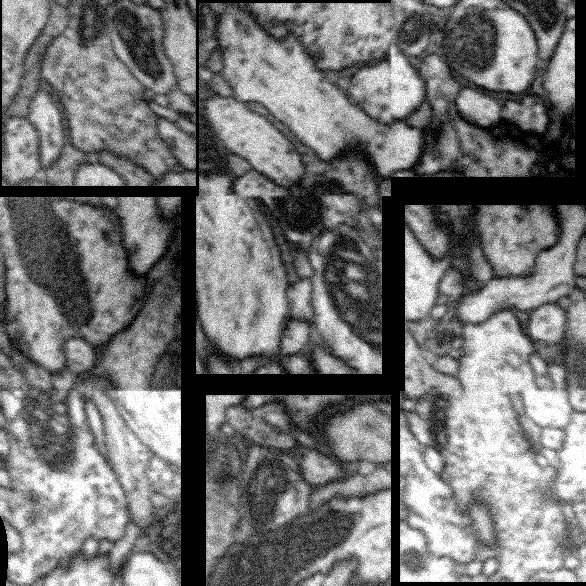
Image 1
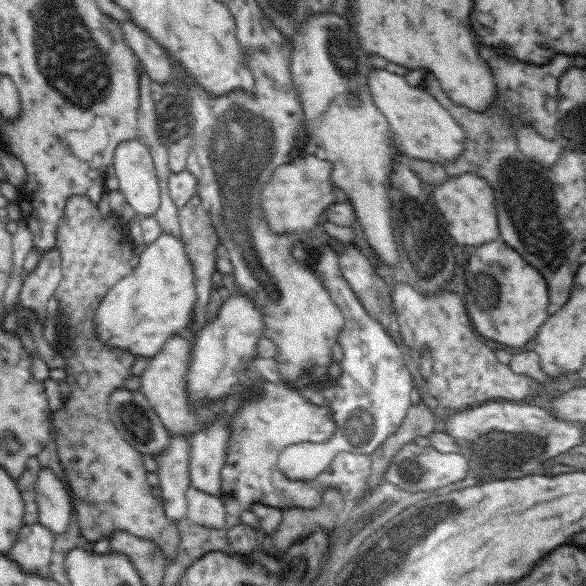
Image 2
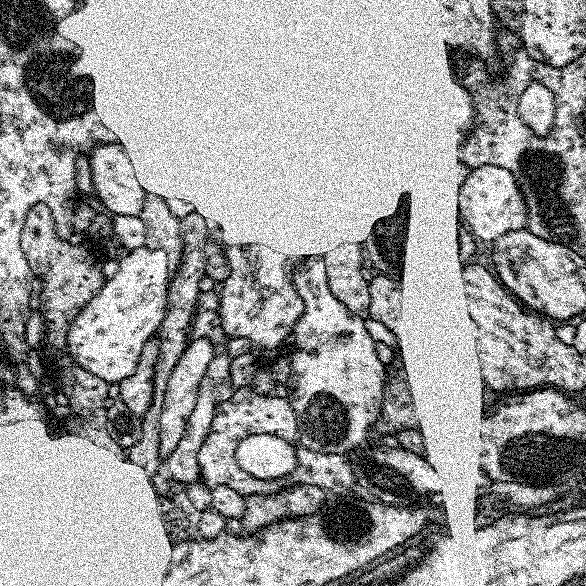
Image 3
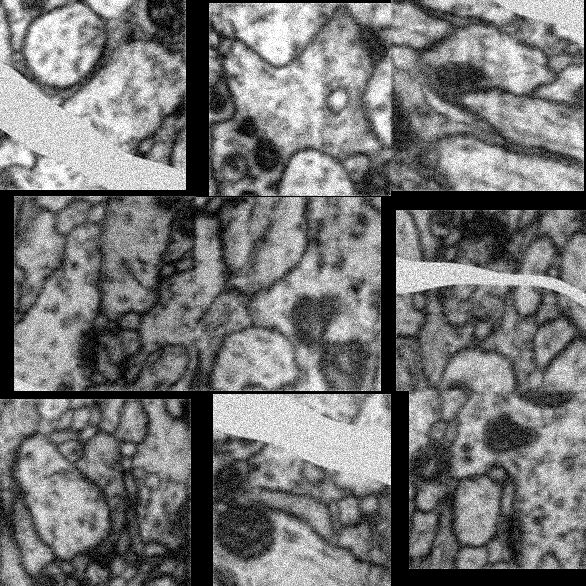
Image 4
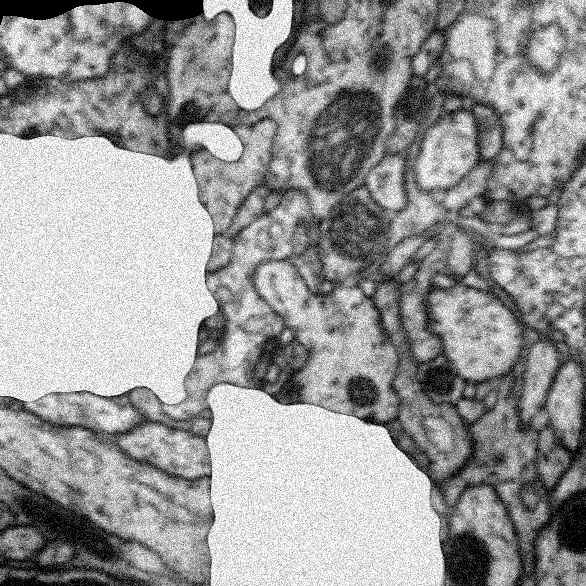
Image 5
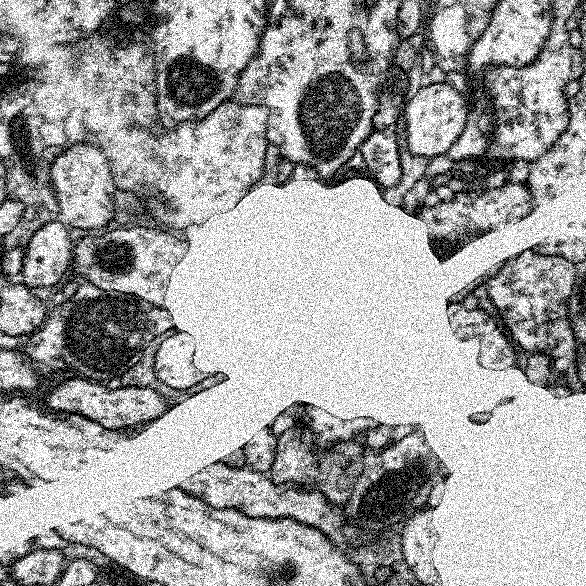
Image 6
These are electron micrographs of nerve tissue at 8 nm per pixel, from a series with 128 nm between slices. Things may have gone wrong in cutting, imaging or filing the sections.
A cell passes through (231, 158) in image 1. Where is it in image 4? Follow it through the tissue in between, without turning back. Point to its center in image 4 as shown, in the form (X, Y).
(357, 166)

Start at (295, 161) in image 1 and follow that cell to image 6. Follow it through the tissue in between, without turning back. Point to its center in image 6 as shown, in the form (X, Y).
(206, 25)

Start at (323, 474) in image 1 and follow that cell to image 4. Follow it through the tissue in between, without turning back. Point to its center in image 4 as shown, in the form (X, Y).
(557, 64)

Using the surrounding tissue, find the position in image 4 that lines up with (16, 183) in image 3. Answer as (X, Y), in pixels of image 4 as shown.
(572, 517)

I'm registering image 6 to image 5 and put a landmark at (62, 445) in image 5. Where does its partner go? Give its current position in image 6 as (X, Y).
(58, 436)

